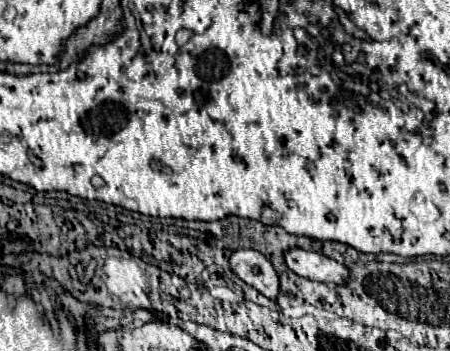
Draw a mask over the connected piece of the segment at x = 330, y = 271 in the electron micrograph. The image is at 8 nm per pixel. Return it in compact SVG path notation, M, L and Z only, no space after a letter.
M293 248L285 254L285 262L295 274L315 282L335 282L335 284L349 282L347 266L313 250L307 252L303 248Z

